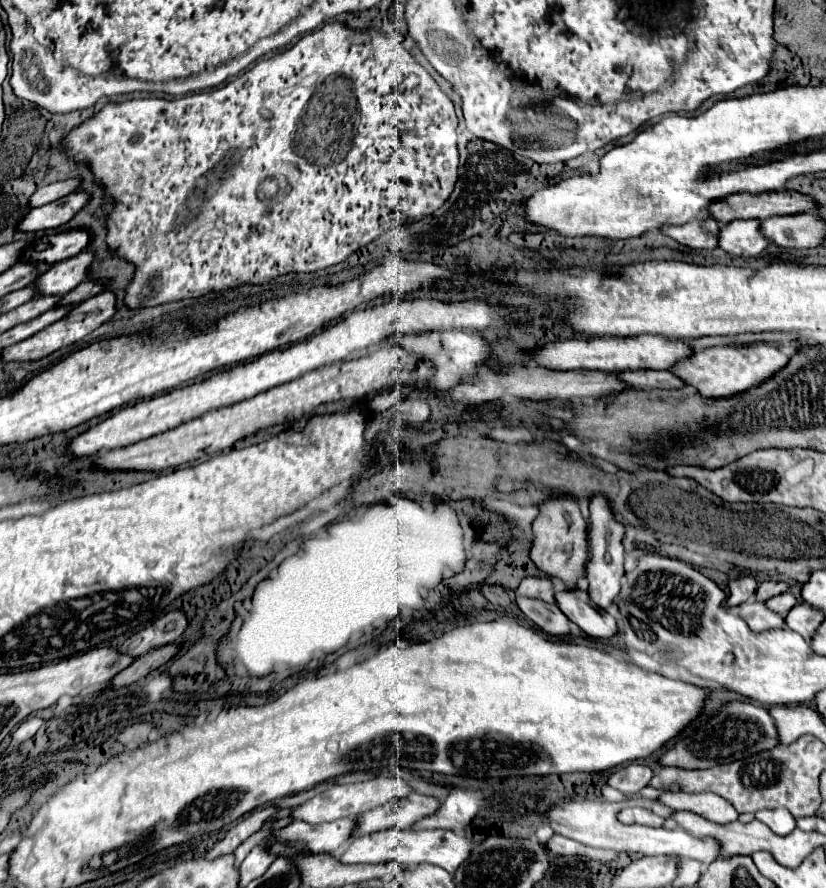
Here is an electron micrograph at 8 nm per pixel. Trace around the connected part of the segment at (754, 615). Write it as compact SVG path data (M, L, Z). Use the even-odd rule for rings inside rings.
M742 603L736 613L748 623L748 627L754 633L762 633L768 629L782 629L786 627L786 621L782 615L776 615L774 611L768 611L764 603Z

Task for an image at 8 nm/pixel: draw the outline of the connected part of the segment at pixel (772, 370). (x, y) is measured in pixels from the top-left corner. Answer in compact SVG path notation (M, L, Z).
M768 343L724 345L724 347L708 347L694 351L690 357L680 359L676 365L672 365L668 371L680 377L686 385L696 387L702 397L720 399L720 397L732 397L744 393L752 387L766 383L770 377L782 371L788 365L788 361L790 357L786 353L778 351L774 345Z

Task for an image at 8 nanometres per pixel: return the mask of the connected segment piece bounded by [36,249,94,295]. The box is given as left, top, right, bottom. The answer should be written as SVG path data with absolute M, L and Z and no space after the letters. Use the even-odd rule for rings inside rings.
M82 251L70 259L54 263L40 279L36 279L36 287L40 295L64 295L78 287L88 277L88 269L94 261L94 251Z

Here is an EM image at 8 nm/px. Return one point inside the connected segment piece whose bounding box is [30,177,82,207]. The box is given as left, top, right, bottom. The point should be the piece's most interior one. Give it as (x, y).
(44, 195)

